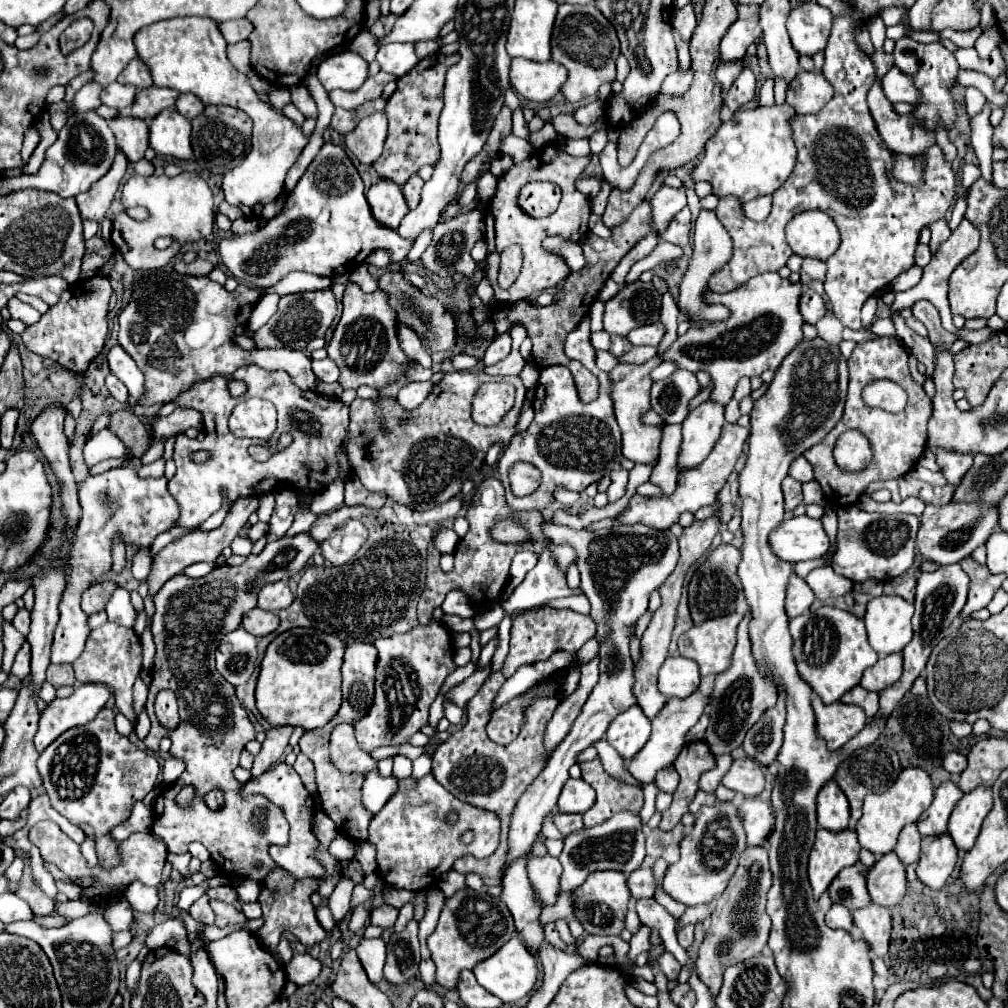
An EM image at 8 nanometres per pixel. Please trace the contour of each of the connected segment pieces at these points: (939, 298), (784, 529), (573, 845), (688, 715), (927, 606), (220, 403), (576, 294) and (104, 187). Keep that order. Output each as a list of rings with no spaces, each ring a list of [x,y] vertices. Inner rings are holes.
[[[963,218],[961,224],[951,232],[951,236],[949,236],[945,242],[939,244],[939,248],[937,248],[937,252],[933,254],[931,262],[923,268],[923,278],[921,278],[921,282],[919,282],[915,288],[909,288],[909,290],[905,290],[905,292],[897,292],[897,294],[895,294],[895,302],[893,302],[893,306],[891,306],[891,312],[903,310],[903,308],[911,308],[917,300],[923,300],[923,298],[925,298],[925,300],[933,302],[933,306],[939,310],[939,314],[941,314],[941,318],[943,318],[943,328],[945,328],[945,330],[955,332],[960,340],[967,341],[970,344],[980,344],[987,341],[989,339],[988,327],[980,330],[967,330],[964,327],[960,329],[955,328],[953,322],[951,322],[953,314],[951,314],[951,310],[949,310],[949,302],[947,302],[947,282],[949,282],[949,274],[955,270],[957,264],[961,264],[969,254],[973,254],[973,252],[977,250],[977,246],[979,246],[979,234],[977,234],[977,230],[971,226],[969,220]]]
[[[789,516],[771,532],[769,546],[777,558],[797,564],[801,560],[821,558],[829,550],[829,538],[821,520]]]
[[[631,812],[615,814],[609,822],[603,822],[601,826],[583,828],[577,834],[571,834],[565,838],[565,848],[561,852],[561,890],[575,890],[579,888],[585,878],[591,872],[597,870],[619,870],[623,874],[631,874],[641,866],[645,858],[645,834],[641,818]]]
[[[695,690],[691,696],[687,698],[669,698],[663,706],[663,710],[651,720],[651,736],[647,740],[647,744],[639,750],[637,756],[631,758],[631,762],[627,762],[629,772],[639,780],[645,782],[645,778],[655,776],[657,770],[671,766],[677,756],[681,752],[685,743],[685,734],[699,720],[699,716],[703,714],[709,704],[709,696],[701,694],[701,690]]]
[[[959,564],[951,566],[939,566],[935,572],[921,572],[919,582],[917,582],[917,594],[915,594],[915,614],[913,614],[913,640],[905,646],[903,650],[903,674],[901,678],[881,692],[879,700],[879,714],[889,716],[897,702],[903,698],[903,694],[911,688],[917,676],[921,676],[931,650],[939,644],[939,640],[947,634],[949,624],[959,616],[959,612],[965,606],[967,600],[967,590],[969,590],[969,576],[961,570]]]
[[[255,364],[239,368],[229,378],[237,378],[237,380],[247,382],[249,390],[245,392],[245,398],[251,398],[251,396],[265,398],[265,400],[273,402],[275,408],[277,408],[277,412],[279,412],[279,424],[277,424],[277,430],[273,434],[273,440],[277,440],[277,436],[283,434],[283,432],[289,432],[293,436],[293,442],[287,448],[275,452],[267,462],[257,462],[257,460],[253,460],[247,454],[247,446],[251,444],[251,438],[245,438],[245,440],[237,438],[227,428],[227,418],[231,416],[233,408],[241,402],[241,398],[225,396],[225,378],[227,376],[215,374],[209,380],[199,380],[193,386],[189,386],[189,390],[183,390],[181,394],[177,394],[177,398],[173,400],[173,404],[179,406],[179,408],[195,408],[195,410],[199,410],[203,414],[203,420],[205,420],[203,422],[203,426],[205,426],[205,438],[201,442],[192,442],[192,439],[184,439],[184,434],[182,433],[176,435],[172,458],[175,460],[175,464],[177,464],[177,472],[171,478],[171,482],[169,482],[169,492],[173,494],[175,502],[179,504],[177,526],[183,526],[183,528],[197,528],[213,512],[217,512],[221,508],[221,502],[223,502],[223,492],[227,494],[227,498],[231,502],[235,502],[237,498],[253,496],[253,494],[261,496],[261,494],[273,490],[279,484],[289,484],[295,490],[301,490],[301,492],[321,492],[321,486],[327,486],[339,474],[339,470],[337,470],[337,450],[339,450],[341,442],[347,436],[347,426],[349,426],[349,406],[347,404],[343,404],[341,399],[323,398],[323,396],[315,391],[307,390],[305,392],[305,390],[301,390],[291,380],[291,376],[287,372],[283,372],[283,370],[279,370],[279,372],[267,372],[267,370],[263,370],[263,368],[255,366]],[[197,450],[205,450],[209,454],[209,460],[203,462],[203,464],[195,464],[191,457],[193,456],[193,452],[197,452]],[[309,470],[315,470],[313,478],[309,478]]]
[[[643,202],[641,206],[637,206],[633,210],[633,214],[621,224],[621,226],[615,226],[611,230],[611,238],[609,240],[601,240],[599,236],[595,234],[585,234],[585,238],[581,238],[581,248],[585,252],[585,258],[587,258],[587,266],[579,272],[571,272],[567,278],[565,278],[565,284],[563,288],[559,288],[559,292],[555,294],[555,300],[551,306],[547,308],[541,308],[541,306],[535,306],[525,300],[521,302],[515,302],[513,306],[507,306],[507,310],[503,310],[497,318],[497,332],[509,332],[511,324],[515,322],[521,322],[525,324],[527,328],[527,334],[529,338],[533,340],[533,360],[539,368],[545,368],[545,366],[553,366],[560,364],[567,366],[573,376],[575,376],[575,386],[579,390],[579,398],[583,402],[591,402],[599,396],[599,380],[595,374],[591,374],[581,362],[576,360],[571,360],[565,356],[563,352],[563,342],[567,338],[567,334],[577,326],[577,322],[581,322],[581,318],[589,312],[591,304],[595,302],[595,296],[597,292],[601,290],[603,282],[609,278],[609,274],[613,272],[613,268],[619,264],[619,260],[641,240],[645,238],[653,228],[649,226],[649,202]],[[577,370],[581,370],[577,374]]]
[[[117,152],[117,158],[115,158],[109,174],[105,174],[105,178],[99,178],[91,186],[91,190],[75,196],[81,218],[83,220],[97,220],[101,227],[103,240],[109,240],[112,233],[113,222],[107,218],[107,210],[111,206],[111,200],[113,200],[117,188],[119,188],[125,168],[127,168],[127,162],[125,162],[125,158],[121,158],[121,152]]]

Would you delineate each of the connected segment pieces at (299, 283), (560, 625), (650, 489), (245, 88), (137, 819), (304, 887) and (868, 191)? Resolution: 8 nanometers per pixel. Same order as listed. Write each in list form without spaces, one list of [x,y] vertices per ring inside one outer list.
[[[296,271],[284,276],[274,286],[260,290],[260,293],[262,296],[271,293],[284,296],[304,291],[324,290],[330,288],[331,285],[332,279],[329,277]]]
[[[541,608],[531,610],[515,618],[515,632],[511,632],[511,650],[503,662],[503,674],[511,676],[523,664],[533,664],[547,660],[555,650],[579,650],[587,640],[595,636],[595,624],[589,616],[573,610],[553,610]]]
[[[647,481],[645,484],[641,484],[641,486],[637,488],[637,494],[645,496],[645,498],[659,498],[659,496],[663,494],[663,490],[661,490],[657,484]]]
[[[199,16],[155,22],[135,34],[137,56],[149,66],[153,84],[179,92],[191,92],[201,98],[203,104],[241,108],[253,120],[253,150],[245,156],[241,166],[223,174],[221,188],[229,204],[243,204],[241,208],[247,206],[247,210],[255,210],[255,206],[267,204],[283,192],[285,174],[299,158],[301,150],[309,142],[309,136],[303,134],[301,126],[283,116],[281,110],[271,108],[255,94],[247,76],[227,60],[225,46],[227,42],[221,38],[217,22]]]
[[[142,801],[136,802],[131,812],[129,822],[113,828],[111,836],[125,840],[129,834],[134,832],[148,832],[153,824],[153,813]]]
[[[277,868],[273,870],[273,874],[269,874],[269,878],[265,878],[265,882],[261,884],[261,896],[259,896],[259,904],[263,908],[263,928],[257,932],[257,940],[261,942],[263,948],[267,948],[269,952],[273,952],[279,944],[279,936],[281,932],[291,932],[297,936],[297,940],[305,946],[315,946],[319,942],[323,942],[327,938],[327,932],[321,928],[321,924],[315,918],[315,908],[309,900],[309,896],[317,892],[317,880],[315,878],[303,878],[303,880],[295,880],[291,874],[287,874],[285,870]]]
[[[847,16],[833,20],[833,30],[829,36],[829,44],[825,48],[825,64],[823,64],[823,76],[827,82],[835,88],[835,94],[831,102],[813,116],[795,116],[791,122],[793,138],[797,144],[797,164],[791,172],[791,176],[785,180],[785,184],[773,192],[773,210],[767,216],[765,222],[753,222],[743,214],[743,204],[735,196],[723,196],[715,208],[717,218],[729,232],[733,240],[733,256],[731,260],[717,270],[709,278],[709,288],[713,292],[731,292],[749,278],[765,272],[777,272],[781,266],[785,266],[787,258],[791,256],[791,248],[787,246],[785,228],[787,222],[803,212],[803,210],[823,210],[829,214],[839,232],[841,232],[841,244],[837,252],[827,260],[827,278],[825,278],[825,294],[829,296],[831,310],[839,318],[839,322],[845,328],[859,330],[861,320],[859,312],[861,306],[869,296],[873,296],[879,290],[885,290],[901,272],[909,270],[915,254],[915,246],[919,242],[919,232],[937,218],[943,218],[947,208],[953,202],[955,196],[955,176],[951,170],[951,164],[943,160],[941,148],[931,146],[925,154],[925,170],[921,176],[921,182],[917,186],[909,186],[905,182],[899,182],[893,176],[893,164],[895,154],[883,144],[879,132],[875,130],[875,122],[871,118],[869,106],[867,106],[867,90],[875,80],[875,70],[865,52],[861,52],[853,40],[851,20]]]

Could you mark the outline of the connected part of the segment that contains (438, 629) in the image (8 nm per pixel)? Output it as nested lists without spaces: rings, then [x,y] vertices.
[[[435,618],[429,624],[417,624],[405,634],[377,638],[375,648],[379,650],[379,660],[373,704],[369,712],[353,724],[355,738],[365,752],[379,746],[409,742],[409,738],[427,724],[429,706],[437,698],[445,678],[457,668],[453,662],[451,632]]]

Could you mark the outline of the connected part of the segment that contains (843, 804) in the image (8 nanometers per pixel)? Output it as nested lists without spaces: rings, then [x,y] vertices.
[[[829,780],[817,796],[817,822],[825,830],[845,830],[849,826],[849,802],[835,780]]]

